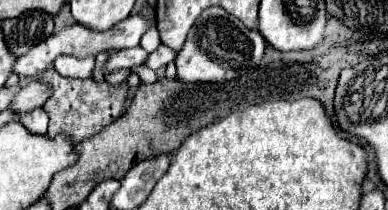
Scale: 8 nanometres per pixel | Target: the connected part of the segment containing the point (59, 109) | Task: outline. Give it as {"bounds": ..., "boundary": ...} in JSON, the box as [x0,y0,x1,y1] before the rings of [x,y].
{"bounds":[41,69,125,143],"boundary":[[[47,69],[41,77],[41,83],[49,85],[53,89],[51,99],[43,105],[47,111],[51,123],[49,123],[49,137],[57,135],[67,135],[71,137],[71,143],[79,143],[87,137],[93,137],[99,133],[103,127],[109,123],[117,121],[123,115],[125,109],[125,83],[119,85],[109,85],[107,81],[97,83],[93,79],[69,79],[57,75],[55,69]]]}

